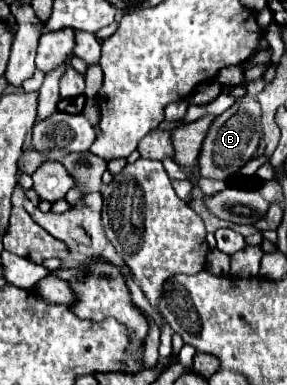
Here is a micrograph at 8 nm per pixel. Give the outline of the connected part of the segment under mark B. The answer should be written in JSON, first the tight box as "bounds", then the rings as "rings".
{"bounds":[199,79,265,179],"rings":[[[261,79],[251,81],[247,85],[247,93],[239,97],[233,107],[213,119],[203,139],[203,151],[199,157],[199,171],[203,177],[209,179],[229,179],[231,175],[239,173],[239,169],[257,155],[259,141],[263,139],[263,125],[261,125],[261,105],[257,95],[263,91],[265,83]]]}

